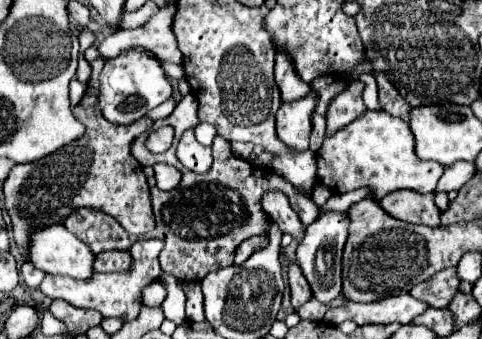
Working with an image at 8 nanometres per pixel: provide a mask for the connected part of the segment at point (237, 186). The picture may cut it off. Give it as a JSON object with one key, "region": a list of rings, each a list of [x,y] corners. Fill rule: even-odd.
{"region":[[[187,94],[187,96],[183,96],[183,100],[177,104],[177,108],[173,110],[173,114],[169,118],[155,122],[157,126],[169,126],[169,124],[175,126],[173,144],[167,152],[163,152],[163,154],[149,152],[145,148],[145,140],[149,136],[147,132],[141,134],[131,146],[131,154],[135,156],[135,160],[167,162],[167,164],[177,166],[183,174],[181,184],[171,192],[161,192],[159,188],[151,188],[151,200],[153,200],[157,228],[147,232],[145,236],[141,236],[143,240],[159,238],[165,242],[165,248],[161,250],[161,268],[165,272],[177,276],[183,282],[199,282],[209,272],[231,266],[237,244],[241,244],[243,240],[247,240],[251,236],[267,234],[269,216],[267,216],[267,212],[263,212],[263,206],[261,206],[263,192],[285,192],[285,196],[289,196],[291,208],[299,214],[301,222],[305,226],[309,226],[319,214],[319,208],[313,204],[313,200],[309,200],[307,196],[297,192],[297,188],[293,184],[289,184],[281,174],[267,170],[265,166],[253,166],[255,162],[235,156],[229,142],[223,140],[221,136],[215,138],[215,142],[213,142],[213,166],[209,172],[195,174],[195,172],[189,172],[183,164],[179,164],[176,149],[183,132],[187,128],[195,128],[199,124],[197,106],[199,106],[197,98],[193,94]]]}

